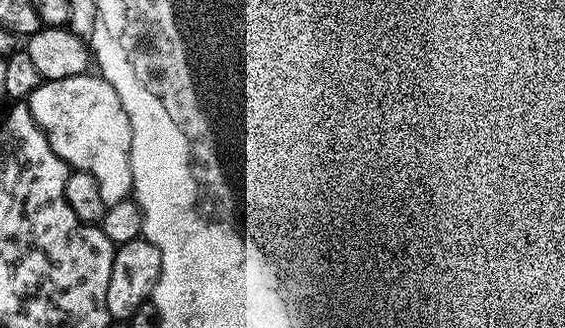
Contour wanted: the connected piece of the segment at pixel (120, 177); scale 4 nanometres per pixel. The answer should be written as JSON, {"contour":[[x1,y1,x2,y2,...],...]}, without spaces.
{"contour":[[84,72,68,79,43,80,42,84,36,87,36,91,32,91,28,104,52,151,56,151,56,155,60,155,60,159,64,159,71,170,88,171,88,175,93,175,96,183,100,183,100,195,108,206,127,200,134,188,130,166,132,127,128,111,124,111,124,103,120,103,120,95,116,95,116,91,101,75,90,76,89,72]]}

